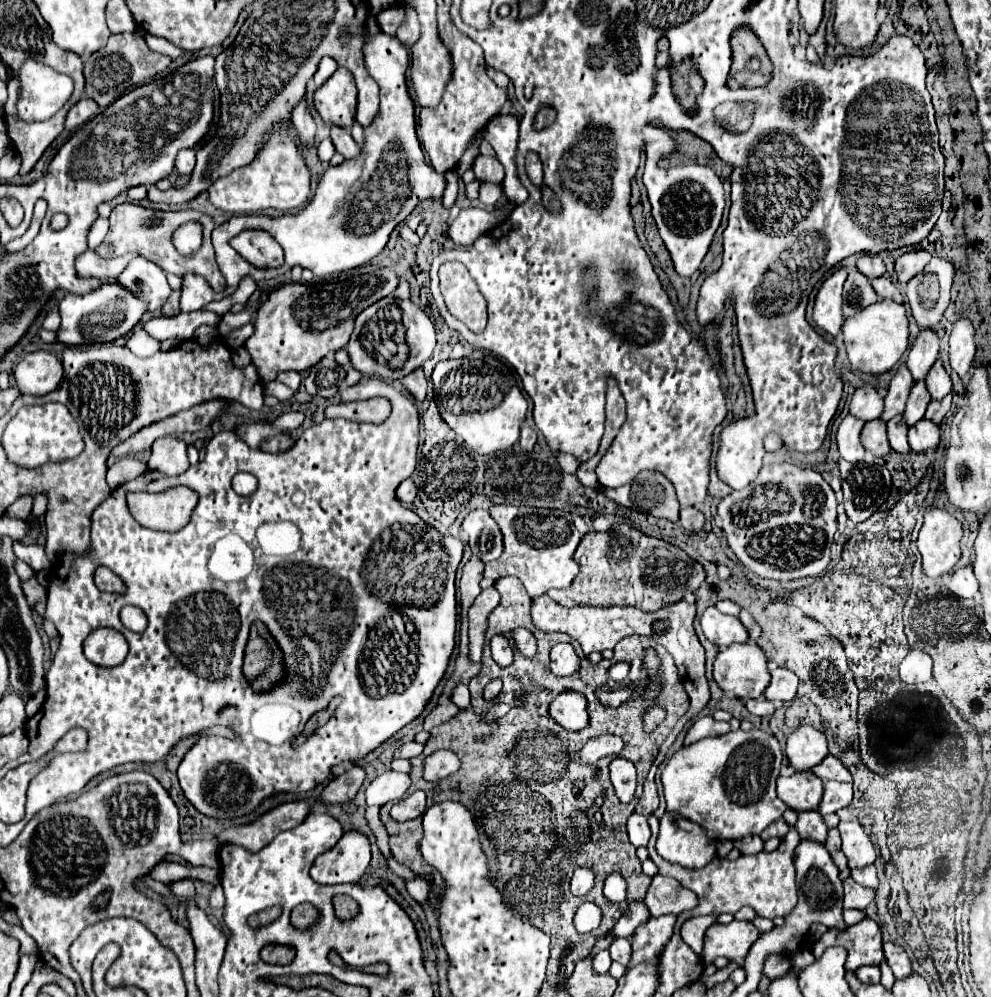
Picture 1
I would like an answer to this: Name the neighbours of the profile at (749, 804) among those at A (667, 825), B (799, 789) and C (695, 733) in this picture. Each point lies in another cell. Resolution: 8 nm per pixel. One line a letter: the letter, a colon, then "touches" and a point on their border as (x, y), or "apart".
A: touches (693, 822)
B: touches (777, 795)
C: touches (705, 737)

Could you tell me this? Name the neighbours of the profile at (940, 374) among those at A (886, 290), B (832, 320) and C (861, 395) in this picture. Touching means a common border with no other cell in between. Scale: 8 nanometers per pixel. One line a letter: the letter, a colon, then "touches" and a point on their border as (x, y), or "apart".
A: apart
B: apart
C: apart

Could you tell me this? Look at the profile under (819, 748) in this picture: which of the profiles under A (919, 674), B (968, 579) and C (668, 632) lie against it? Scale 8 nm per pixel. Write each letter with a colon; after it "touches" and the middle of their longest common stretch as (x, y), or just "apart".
A: apart
B: apart
C: apart

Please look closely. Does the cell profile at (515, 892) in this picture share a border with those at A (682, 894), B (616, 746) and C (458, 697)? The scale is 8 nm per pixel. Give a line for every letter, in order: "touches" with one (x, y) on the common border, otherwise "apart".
A: touches (647, 888)
B: touches (592, 738)
C: touches (470, 696)

